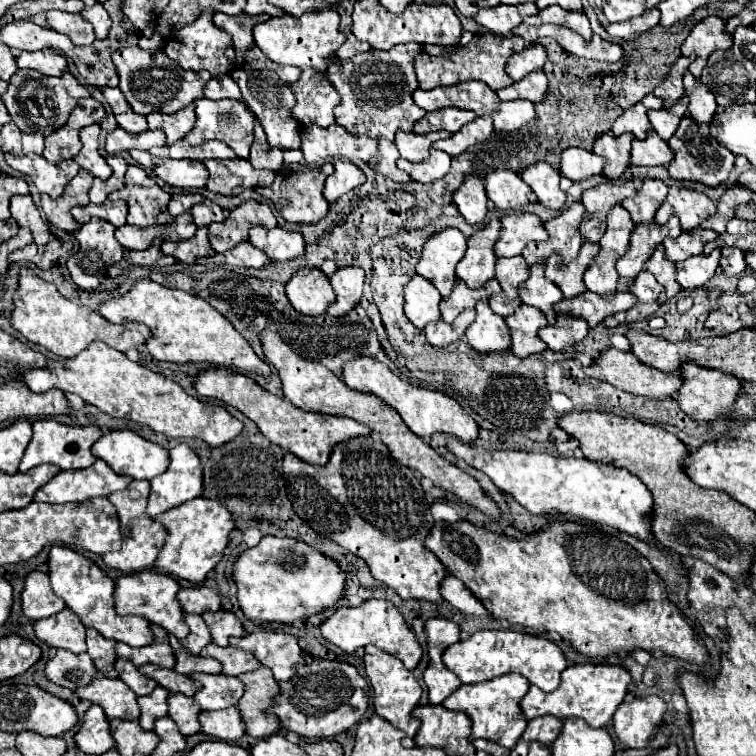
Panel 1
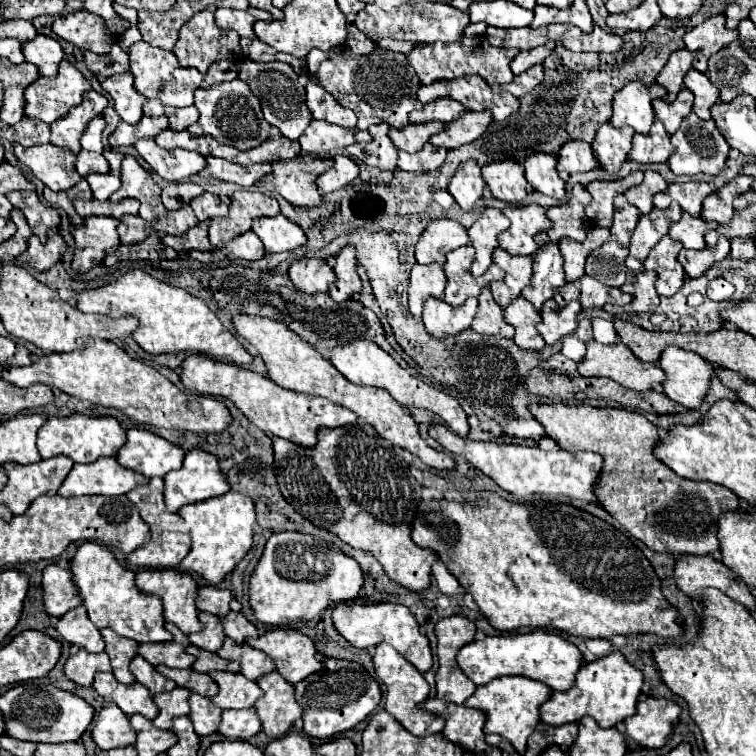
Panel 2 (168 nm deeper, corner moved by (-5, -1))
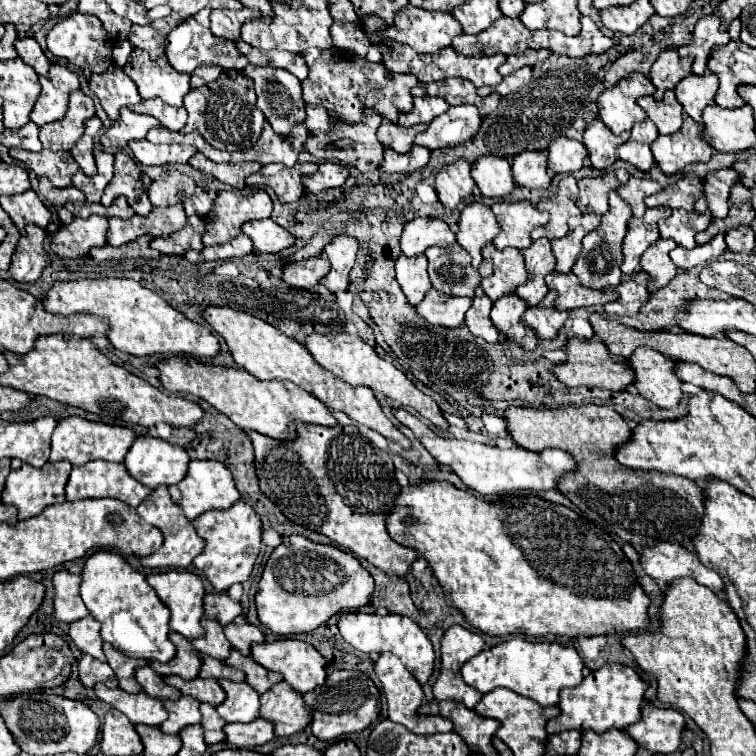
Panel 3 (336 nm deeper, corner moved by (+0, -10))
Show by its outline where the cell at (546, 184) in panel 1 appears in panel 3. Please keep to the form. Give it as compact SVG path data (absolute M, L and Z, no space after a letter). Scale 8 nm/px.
M524 151L514 157L512 175L520 187L526 189L546 189L550 177L546 173L546 151Z

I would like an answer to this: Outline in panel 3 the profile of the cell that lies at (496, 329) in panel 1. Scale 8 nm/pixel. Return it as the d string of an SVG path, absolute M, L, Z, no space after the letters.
M478 287L476 297L472 301L472 307L466 311L466 327L470 329L472 335L482 337L488 343L496 343L498 341L498 331L490 321L490 307L492 307L492 301Z

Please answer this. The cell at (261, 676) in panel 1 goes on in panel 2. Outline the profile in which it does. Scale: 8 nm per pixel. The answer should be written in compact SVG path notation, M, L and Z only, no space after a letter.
M271 672L269 676L265 674L265 678L259 678L257 684L263 690L263 696L255 704L263 732L271 738L279 738L287 734L293 722L303 714L295 700L295 688L279 672Z

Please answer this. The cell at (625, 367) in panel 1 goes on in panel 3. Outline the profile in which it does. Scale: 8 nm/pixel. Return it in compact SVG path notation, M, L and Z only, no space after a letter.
M592 337L588 341L570 339L566 345L566 361L562 365L556 365L552 371L558 377L558 381L568 387L586 385L586 387L602 387L610 391L624 391L628 385L634 383L632 367L628 367L626 359L622 361L612 357L612 353L604 347L604 343L600 343L598 337Z

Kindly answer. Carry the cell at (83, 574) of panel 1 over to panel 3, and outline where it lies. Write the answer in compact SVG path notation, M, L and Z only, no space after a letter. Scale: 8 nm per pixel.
M96 551L86 559L82 569L80 595L90 615L102 625L100 635L106 643L124 651L124 655L156 659L160 663L174 657L174 645L168 639L168 607L158 599L154 589L146 583L144 573L134 571L116 551Z

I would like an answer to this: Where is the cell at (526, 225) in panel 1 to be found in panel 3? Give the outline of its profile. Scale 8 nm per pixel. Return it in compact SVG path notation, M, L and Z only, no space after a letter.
M498 201L490 209L502 227L502 231L494 239L494 245L498 249L504 249L504 247L516 247L520 251L526 249L532 243L530 241L532 229L548 223L548 215L540 213L528 201L516 201L516 203Z

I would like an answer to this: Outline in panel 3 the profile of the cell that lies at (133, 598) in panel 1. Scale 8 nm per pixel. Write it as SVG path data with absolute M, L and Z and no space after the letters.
M166 571L146 577L148 585L156 591L160 601L170 609L170 629L196 639L204 635L200 627L204 585L202 579L190 571Z

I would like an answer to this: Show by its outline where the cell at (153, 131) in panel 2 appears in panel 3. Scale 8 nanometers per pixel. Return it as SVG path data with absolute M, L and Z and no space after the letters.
M122 109L120 111L120 119L112 123L112 127L116 129L116 137L122 139L124 147L134 141L134 139L144 139L146 133L154 127L160 127L158 119L152 119L148 115L136 115L130 109Z

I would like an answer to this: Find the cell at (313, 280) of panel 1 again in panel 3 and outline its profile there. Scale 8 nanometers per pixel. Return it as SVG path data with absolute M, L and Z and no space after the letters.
M322 253L318 257L312 257L308 261L302 261L302 263L290 263L284 267L284 283L288 283L290 287L296 287L296 289L314 289L320 279L324 275L328 275L328 257Z

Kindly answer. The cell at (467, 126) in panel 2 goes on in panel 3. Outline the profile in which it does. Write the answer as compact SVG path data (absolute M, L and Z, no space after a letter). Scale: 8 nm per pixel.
M460 105L450 107L446 113L438 115L424 133L416 135L414 143L434 149L446 149L468 143L468 139L474 139L482 123L480 113L472 105Z

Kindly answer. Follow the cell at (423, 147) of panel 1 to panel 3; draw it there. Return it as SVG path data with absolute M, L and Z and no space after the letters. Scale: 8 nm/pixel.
M384 119L382 125L378 127L378 141L384 147L390 147L400 155L406 155L406 151L412 149L412 145L414 145L414 137L422 131L426 131L426 125L402 127L402 125L394 125Z

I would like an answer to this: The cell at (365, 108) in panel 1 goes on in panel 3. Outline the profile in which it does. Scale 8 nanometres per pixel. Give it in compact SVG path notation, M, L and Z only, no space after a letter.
M336 47L328 51L320 51L320 49L304 51L304 59L310 69L308 79L302 81L306 103L324 107L328 113L346 119L346 123L362 123L366 109L380 113L390 123L398 123L400 113L412 111L410 89L418 83L414 75L392 73L382 63L370 63L366 59L358 59L350 55L352 55L350 51L342 51Z

